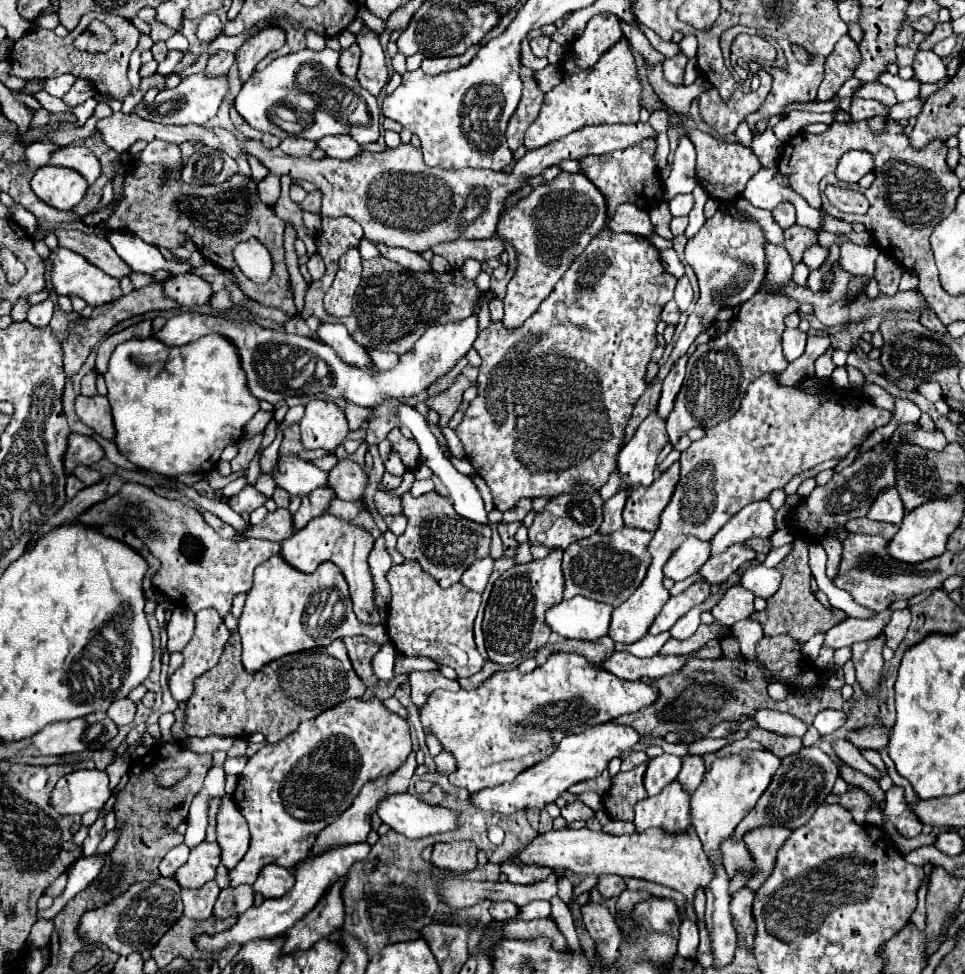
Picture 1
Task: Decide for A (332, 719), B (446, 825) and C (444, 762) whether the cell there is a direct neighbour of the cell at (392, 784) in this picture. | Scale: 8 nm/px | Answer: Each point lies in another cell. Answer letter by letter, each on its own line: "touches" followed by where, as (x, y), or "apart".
A: touches (358, 793)
B: touches (387, 796)
C: apart

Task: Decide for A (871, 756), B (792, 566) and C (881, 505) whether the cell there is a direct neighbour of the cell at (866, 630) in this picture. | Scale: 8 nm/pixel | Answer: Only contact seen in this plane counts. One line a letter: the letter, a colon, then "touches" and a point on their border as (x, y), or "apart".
A: apart
B: touches (835, 624)
C: apart

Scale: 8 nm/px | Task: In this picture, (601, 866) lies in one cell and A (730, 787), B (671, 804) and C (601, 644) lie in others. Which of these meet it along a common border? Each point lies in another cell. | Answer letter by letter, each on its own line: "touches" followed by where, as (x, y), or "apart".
A: touches (702, 845)
B: touches (663, 829)
C: apart

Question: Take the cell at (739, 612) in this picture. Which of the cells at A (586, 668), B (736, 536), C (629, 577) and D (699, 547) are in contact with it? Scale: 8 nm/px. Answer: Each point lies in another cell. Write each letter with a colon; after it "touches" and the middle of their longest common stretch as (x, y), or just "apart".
A: apart
B: apart
C: apart
D: apart

